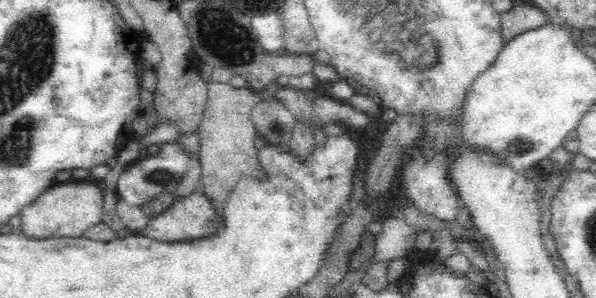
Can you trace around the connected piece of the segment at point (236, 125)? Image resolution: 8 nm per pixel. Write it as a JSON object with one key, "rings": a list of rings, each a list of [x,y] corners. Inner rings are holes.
{"rings":[[[209,81],[206,83],[206,99],[197,125],[199,141],[199,178],[201,190],[209,196],[221,218],[223,203],[237,177],[253,175],[259,177],[262,168],[258,161],[258,150],[253,145],[257,132],[251,123],[250,112],[259,101],[257,92],[249,87],[237,87],[231,81]]]}

